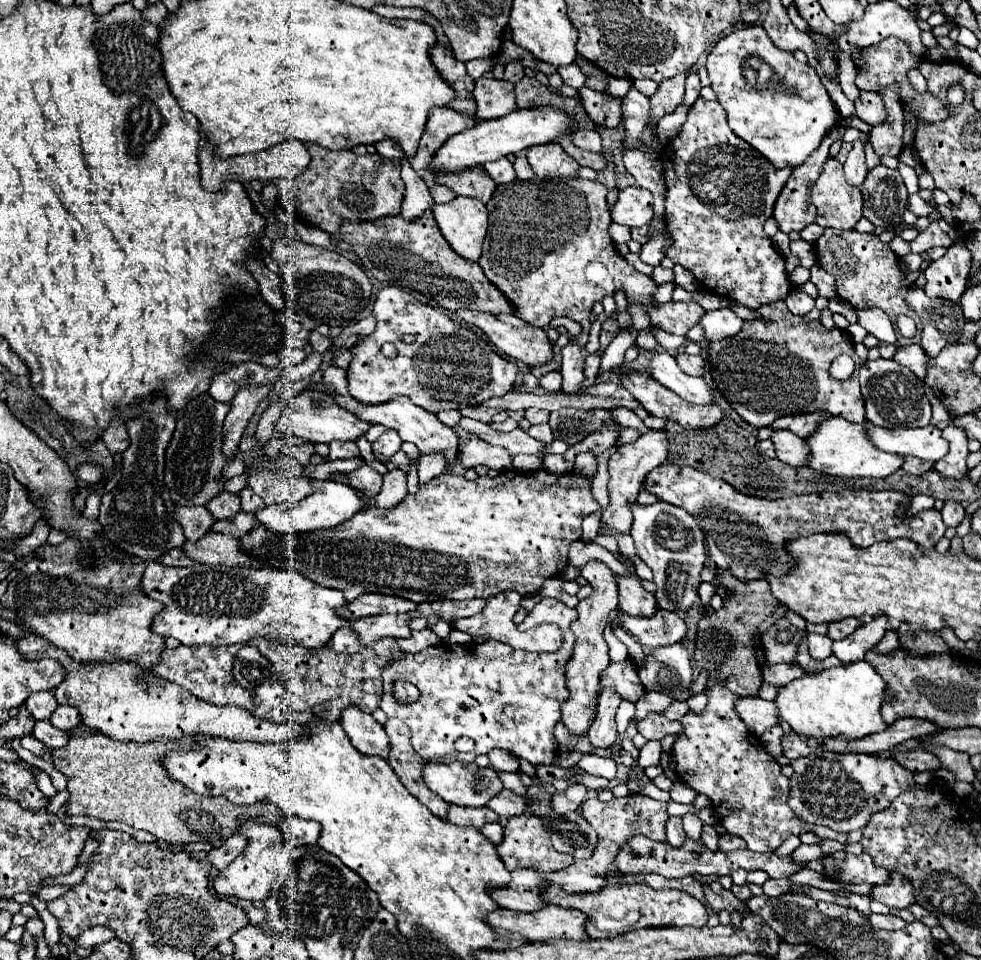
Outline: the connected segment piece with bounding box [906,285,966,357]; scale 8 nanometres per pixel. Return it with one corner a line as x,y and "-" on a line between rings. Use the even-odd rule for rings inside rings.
910,285
906,293
906,303
916,311
924,329
922,329
922,349
928,357
940,353
946,345
958,343
958,335
964,329
962,307
954,301
926,297
922,287

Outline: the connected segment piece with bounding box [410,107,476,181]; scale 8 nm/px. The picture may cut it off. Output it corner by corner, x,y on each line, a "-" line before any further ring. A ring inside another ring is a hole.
436,107
430,115
428,115
428,123
426,123
426,131
420,139
418,151
414,155
414,159
410,161
412,167
416,169
416,173
428,181
430,177
426,175
426,167
430,163
430,159
434,157
436,149
446,143
452,135
462,133
466,129
472,129
476,125
476,121
472,121
472,117
462,115
452,111
450,107

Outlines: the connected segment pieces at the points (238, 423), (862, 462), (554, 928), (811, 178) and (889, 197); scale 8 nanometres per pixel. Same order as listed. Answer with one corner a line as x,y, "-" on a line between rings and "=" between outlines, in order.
246,385
246,389
238,389
238,393
232,401
232,407
224,419
222,453
226,457
230,457
230,459
234,457
244,429
248,427
258,405
268,397
272,387
274,385
=
828,417
818,423
814,433
804,439
810,447
810,457
806,459
806,467
822,471
826,475
838,477
888,477
902,467
902,457
884,453
876,449
868,437
864,435
864,427
856,423
848,423
842,417
=
544,905
538,913
518,913
506,907
498,907
488,913
488,923
496,929
520,933
530,941
550,941
556,937
588,939
584,931
586,915
578,909
566,909
558,905
=
838,123
838,129
830,129
830,133
828,133
826,139
822,141
822,145
820,145
814,153
810,153
810,157
806,157
806,161
804,161
802,165
798,165
798,169
792,171
790,179
786,181
786,185
784,185
780,197
776,199
776,205
774,205
774,215
772,215
772,217
776,219
780,231
784,231
784,233
802,231
806,225
814,223
814,219
816,219
816,209
814,209
814,205
810,203
810,189
812,189
814,181
818,179
818,175
822,173
822,165
824,165
824,161
828,159
828,149
830,149
830,145
832,145
834,141
842,139
842,137
844,137
844,131
846,131
844,123
=
876,165
868,171
860,191
864,195
864,217
868,217
876,227
898,227
902,223
908,193
896,169

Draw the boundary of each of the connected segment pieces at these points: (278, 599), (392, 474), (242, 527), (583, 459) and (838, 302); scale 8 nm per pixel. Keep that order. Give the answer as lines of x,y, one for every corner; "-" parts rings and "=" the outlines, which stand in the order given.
146,561
142,589
148,597
164,603
164,611
154,619
152,631
162,637
176,637
182,645
220,647
264,637
270,643
298,643
302,647
314,649
326,645
334,631
346,623
346,619
334,613
338,605
346,603
338,589
326,589
288,569
246,569
228,565
194,565
180,569
=
392,469
384,475
384,483
382,483
382,491
378,493
378,497
374,499
376,507
388,509
394,507
398,501
402,501
402,497
406,497
406,473
402,469
=
240,511
234,519
230,521
214,521
212,529
218,531
218,533
230,533
234,537
242,537
244,533
248,533
250,529
254,529
258,525
254,513
246,513
246,511
=
578,453
578,459
574,461
574,473
582,475
586,479
594,479
596,469
598,469
598,461
596,461
594,453
=
837,297
829,300
828,309
832,313
840,313
841,315
844,315
851,324
858,323
855,309
849,303
839,298
837,299

